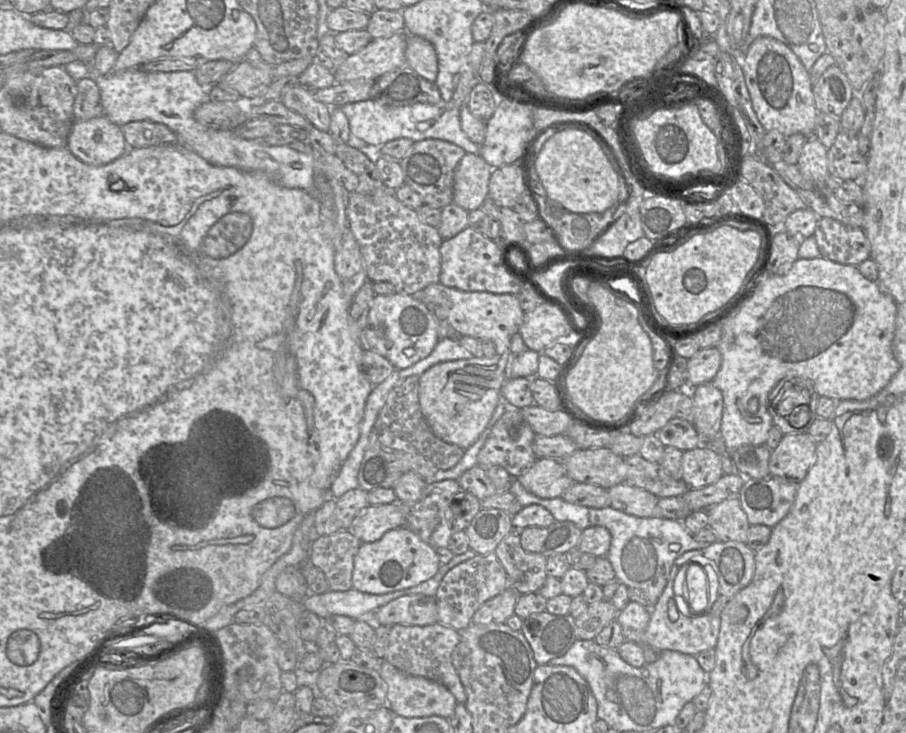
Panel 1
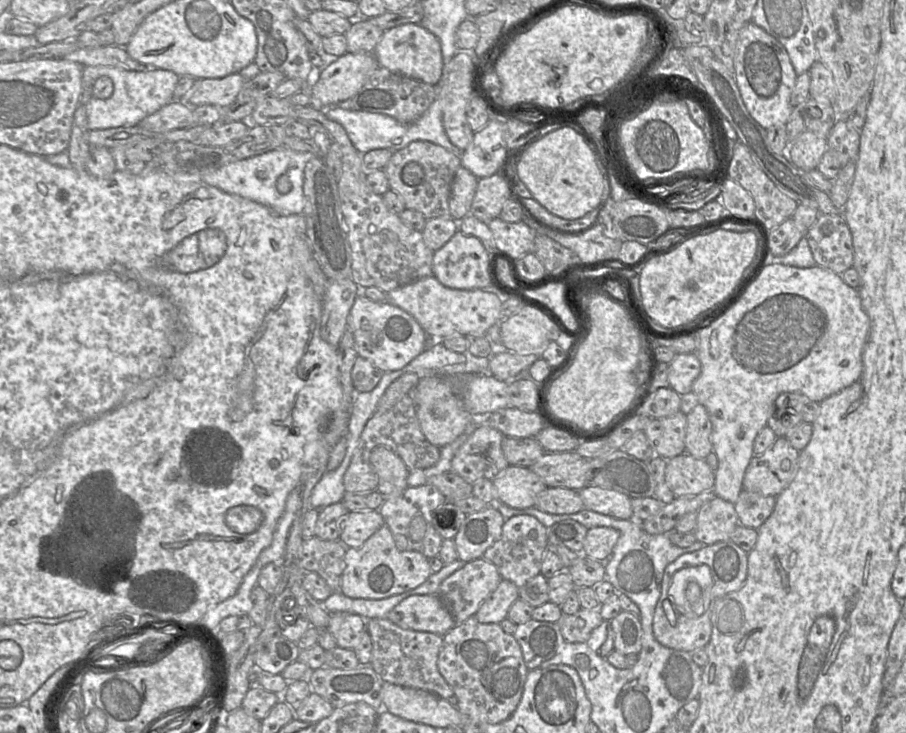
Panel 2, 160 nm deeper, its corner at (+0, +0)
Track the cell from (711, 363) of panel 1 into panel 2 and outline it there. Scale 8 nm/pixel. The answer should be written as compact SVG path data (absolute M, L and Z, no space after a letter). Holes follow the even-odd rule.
M695 353L676 354L668 368L669 387L680 395L688 394L700 372L701 363Z

